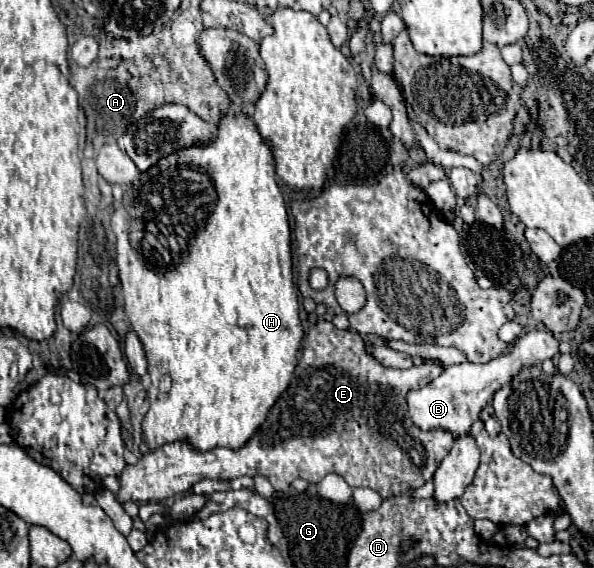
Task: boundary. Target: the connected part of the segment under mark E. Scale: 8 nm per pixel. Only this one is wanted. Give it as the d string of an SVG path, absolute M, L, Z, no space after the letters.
M319 320L303 340L303 350L299 354L299 364L287 392L271 408L265 424L257 434L239 450L213 448L209 452L195 452L187 442L173 442L145 454L135 466L125 466L119 482L121 488L115 494L117 502L149 502L167 500L175 494L183 494L193 488L203 478L239 478L239 476L265 476L275 492L285 492L295 478L303 478L317 484L323 476L335 472L345 478L351 488L371 488L381 494L381 498L409 494L411 490L429 482L441 464L441 460L451 452L453 436L429 436L419 430L407 412L407 392L427 386L433 378L443 372L439 362L425 362L409 370L387 368L367 352L367 344L361 334L353 330L339 330L327 320Z

